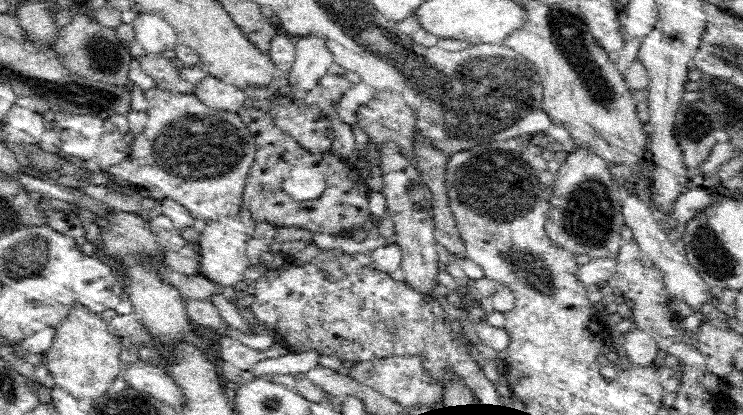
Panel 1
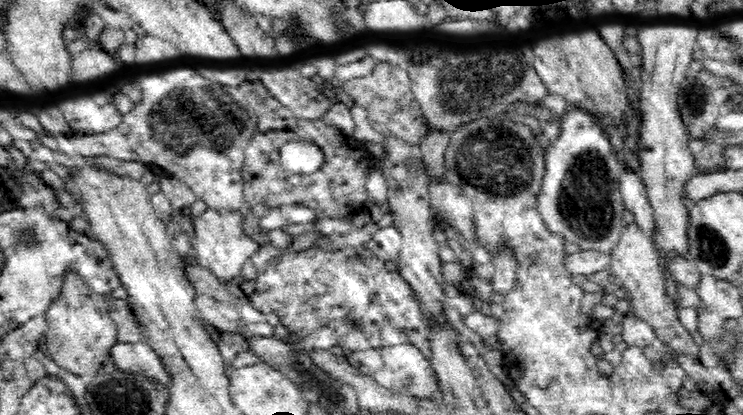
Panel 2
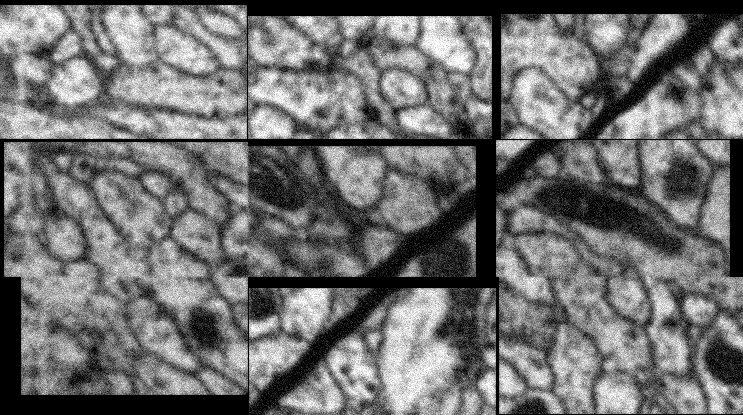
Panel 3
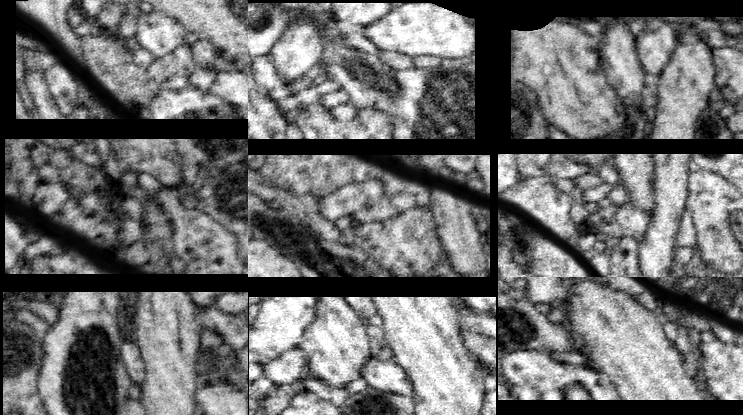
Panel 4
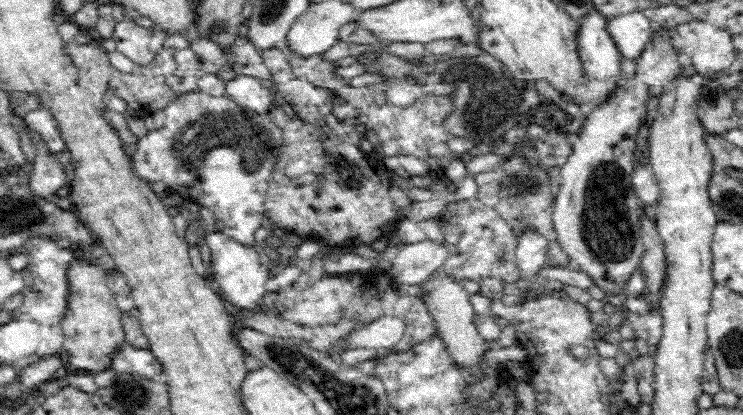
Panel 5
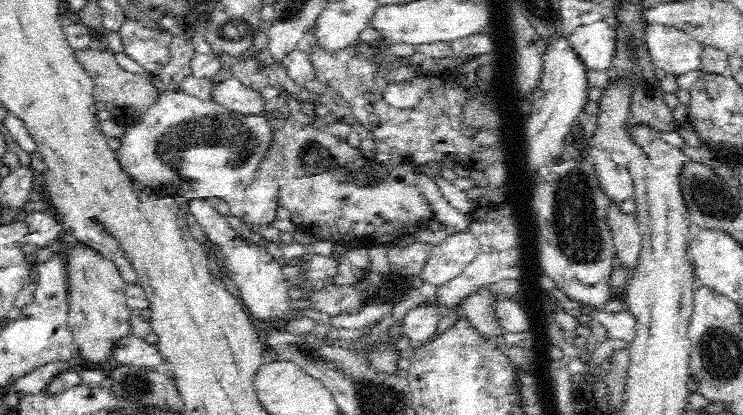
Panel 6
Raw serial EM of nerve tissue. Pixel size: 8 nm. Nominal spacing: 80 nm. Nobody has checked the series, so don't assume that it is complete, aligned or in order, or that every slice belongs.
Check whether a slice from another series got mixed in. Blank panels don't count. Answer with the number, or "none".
3

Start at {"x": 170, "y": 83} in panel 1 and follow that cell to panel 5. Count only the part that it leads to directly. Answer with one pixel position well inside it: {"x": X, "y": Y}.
{"x": 185, "y": 78}

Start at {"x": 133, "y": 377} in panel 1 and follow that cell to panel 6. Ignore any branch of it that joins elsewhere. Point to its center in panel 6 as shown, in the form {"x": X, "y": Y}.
{"x": 133, "y": 353}

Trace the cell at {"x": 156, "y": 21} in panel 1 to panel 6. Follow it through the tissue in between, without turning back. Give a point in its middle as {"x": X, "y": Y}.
{"x": 151, "y": 49}

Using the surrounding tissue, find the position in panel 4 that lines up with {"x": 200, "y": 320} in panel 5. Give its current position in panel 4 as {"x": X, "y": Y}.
{"x": 439, "y": 330}

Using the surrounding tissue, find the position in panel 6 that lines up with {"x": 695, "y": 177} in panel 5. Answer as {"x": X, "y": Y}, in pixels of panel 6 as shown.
{"x": 672, "y": 178}

